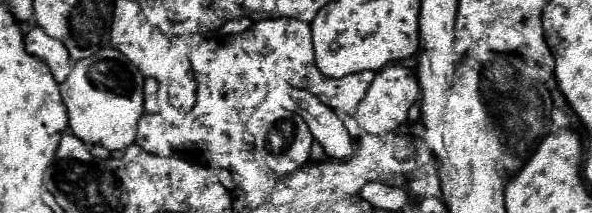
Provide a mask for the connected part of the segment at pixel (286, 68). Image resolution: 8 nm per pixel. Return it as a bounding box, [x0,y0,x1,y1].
[137,17,375,193]

